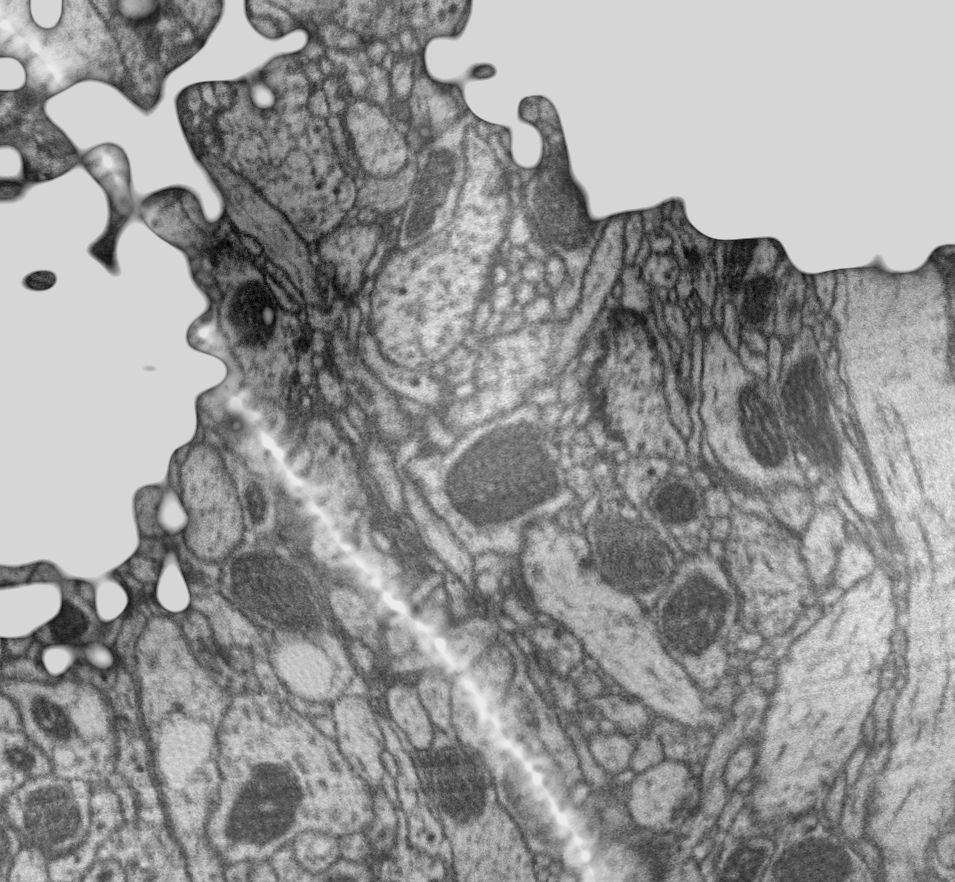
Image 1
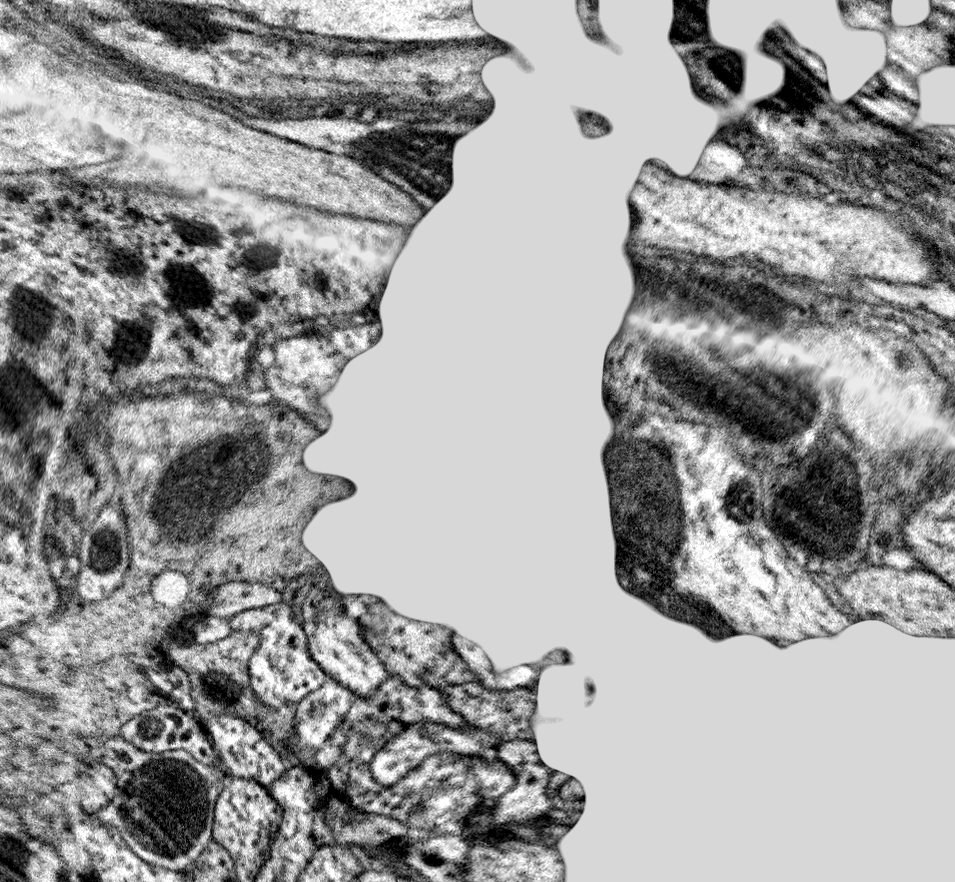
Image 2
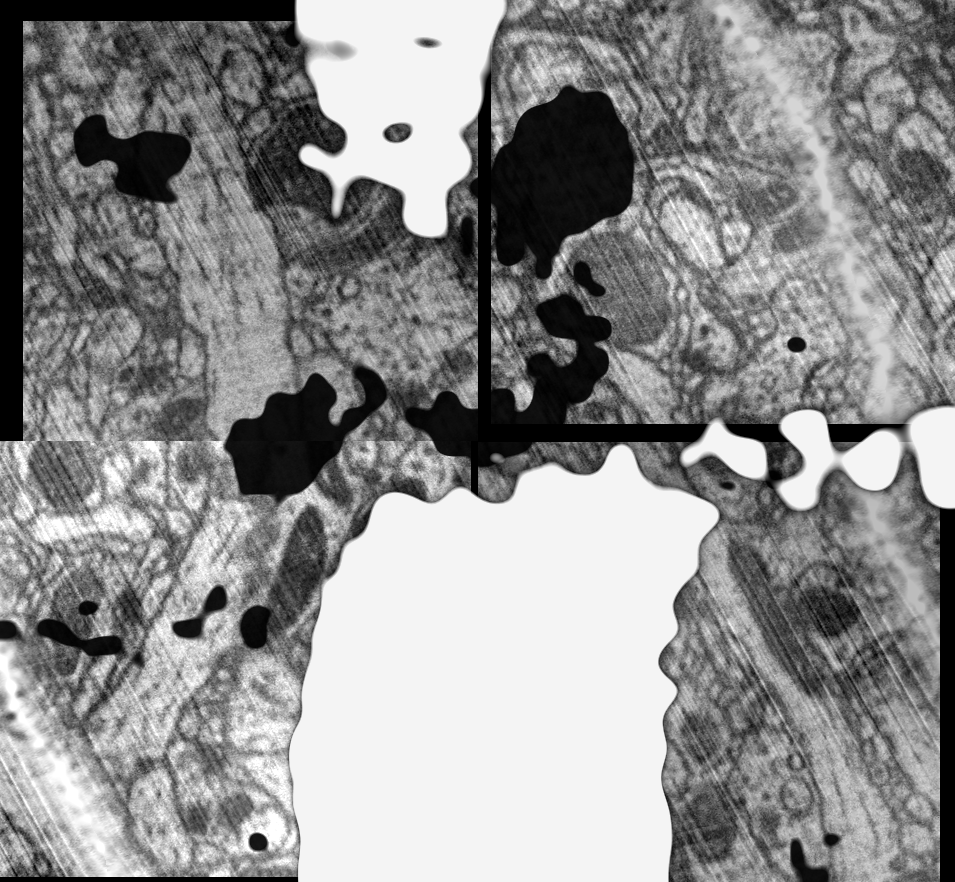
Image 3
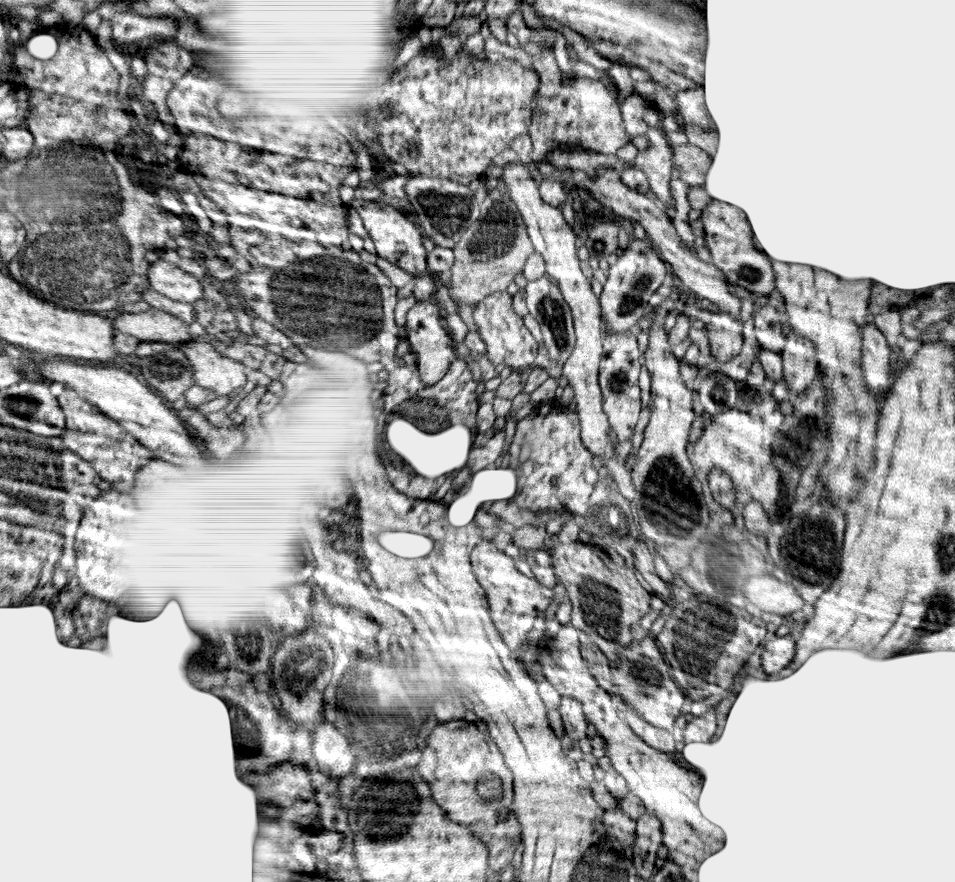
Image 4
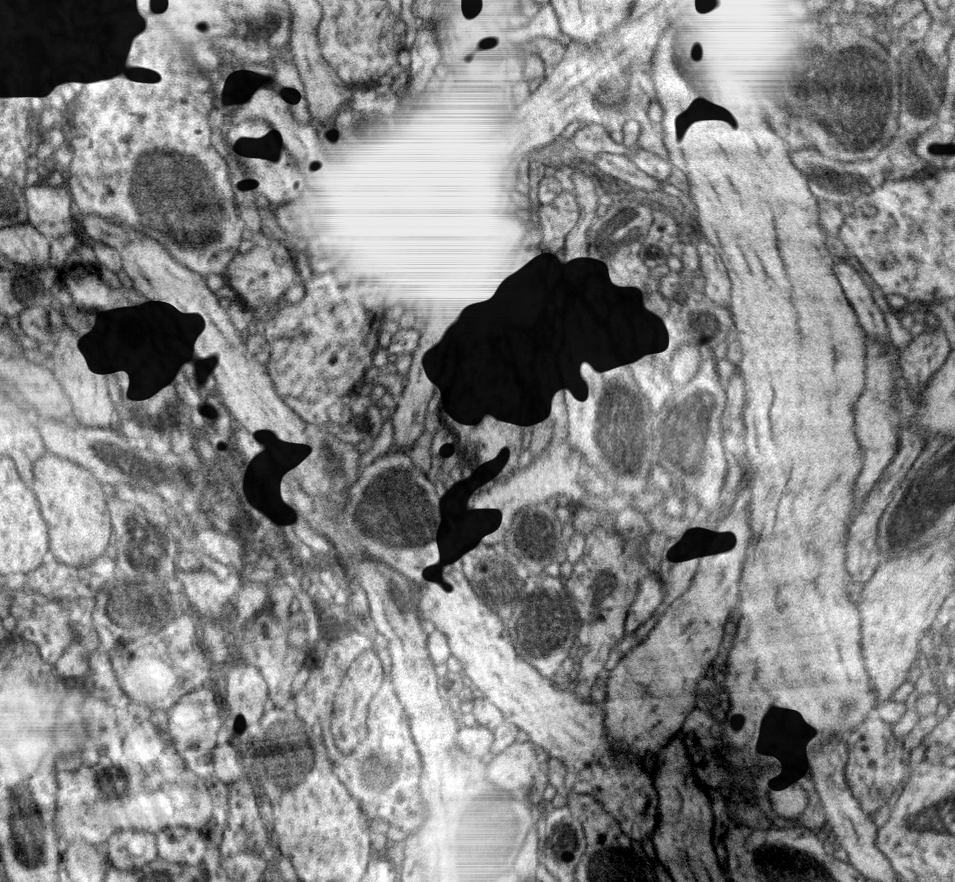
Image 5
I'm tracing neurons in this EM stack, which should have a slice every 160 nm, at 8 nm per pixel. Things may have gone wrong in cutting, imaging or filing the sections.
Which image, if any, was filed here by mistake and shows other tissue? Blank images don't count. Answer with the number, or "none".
2

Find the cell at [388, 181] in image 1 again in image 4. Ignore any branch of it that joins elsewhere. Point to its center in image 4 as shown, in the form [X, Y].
[489, 257]

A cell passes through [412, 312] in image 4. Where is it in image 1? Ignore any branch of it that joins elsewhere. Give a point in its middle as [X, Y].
[351, 249]

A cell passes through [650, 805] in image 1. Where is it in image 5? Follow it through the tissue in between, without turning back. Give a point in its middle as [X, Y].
[522, 767]

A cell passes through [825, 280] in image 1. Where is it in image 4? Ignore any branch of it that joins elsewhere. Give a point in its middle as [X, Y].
[799, 357]

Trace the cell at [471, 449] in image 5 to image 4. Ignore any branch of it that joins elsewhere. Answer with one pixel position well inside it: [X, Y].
[551, 471]

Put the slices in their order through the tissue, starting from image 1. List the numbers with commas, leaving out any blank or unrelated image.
1, 5, 3, 4

